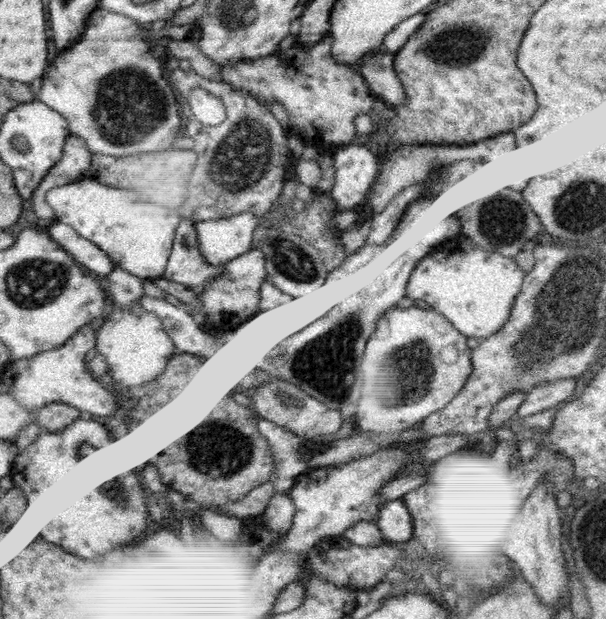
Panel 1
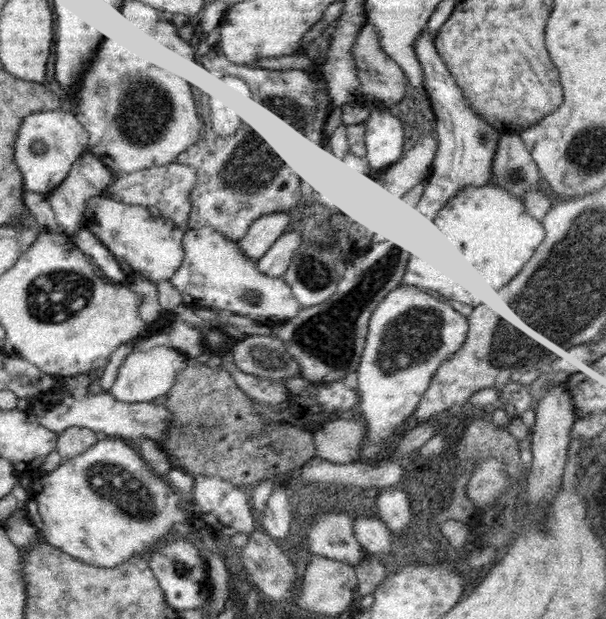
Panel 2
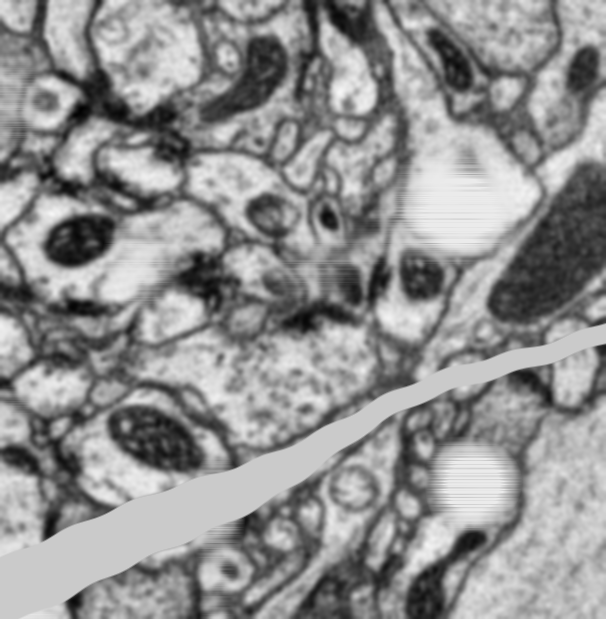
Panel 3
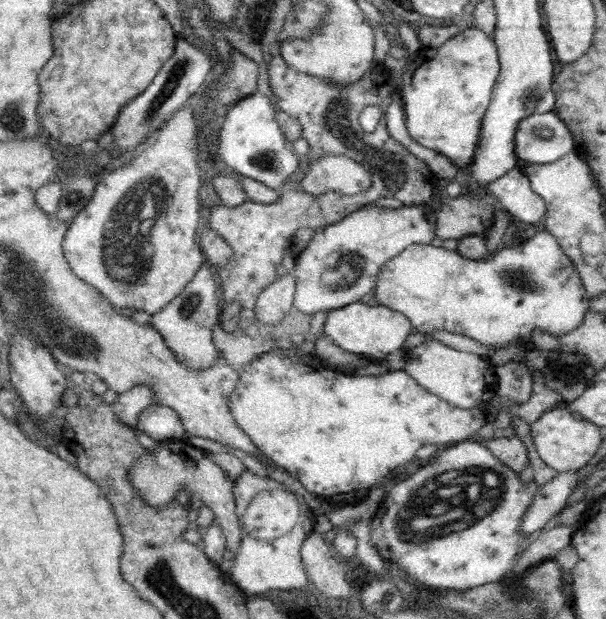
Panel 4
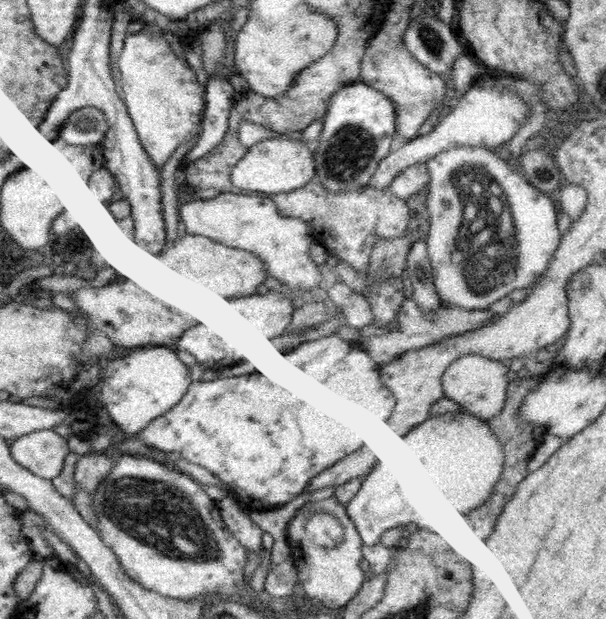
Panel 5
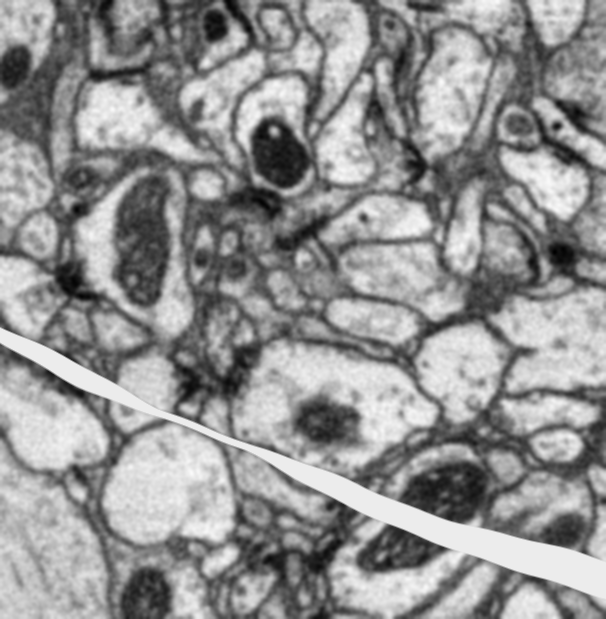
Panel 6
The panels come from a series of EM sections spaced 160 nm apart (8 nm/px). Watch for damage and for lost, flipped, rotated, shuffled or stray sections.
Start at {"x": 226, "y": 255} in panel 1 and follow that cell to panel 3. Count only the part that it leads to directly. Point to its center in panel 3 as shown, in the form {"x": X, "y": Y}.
{"x": 287, "y": 141}

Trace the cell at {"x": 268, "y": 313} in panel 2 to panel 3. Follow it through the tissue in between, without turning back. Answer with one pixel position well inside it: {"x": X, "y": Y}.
{"x": 247, "y": 192}

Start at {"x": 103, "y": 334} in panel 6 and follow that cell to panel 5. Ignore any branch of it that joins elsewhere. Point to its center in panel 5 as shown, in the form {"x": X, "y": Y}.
{"x": 417, "y": 330}

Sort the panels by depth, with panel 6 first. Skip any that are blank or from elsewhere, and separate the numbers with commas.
6, 5, 4, 3, 2, 1

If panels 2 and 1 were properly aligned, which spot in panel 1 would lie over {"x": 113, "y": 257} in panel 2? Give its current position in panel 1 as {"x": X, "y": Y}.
{"x": 101, "y": 243}

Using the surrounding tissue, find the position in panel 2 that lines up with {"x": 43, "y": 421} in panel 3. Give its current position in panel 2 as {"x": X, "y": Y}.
{"x": 16, "y": 481}

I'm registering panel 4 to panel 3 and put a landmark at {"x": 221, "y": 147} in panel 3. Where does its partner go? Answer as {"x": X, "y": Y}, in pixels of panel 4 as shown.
{"x": 390, "y": 204}

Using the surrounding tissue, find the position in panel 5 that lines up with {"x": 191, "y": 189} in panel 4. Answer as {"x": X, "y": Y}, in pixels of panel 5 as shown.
{"x": 430, "y": 173}

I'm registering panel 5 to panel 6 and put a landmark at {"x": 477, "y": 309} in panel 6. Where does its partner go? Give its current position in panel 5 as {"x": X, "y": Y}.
{"x": 121, "y": 326}

